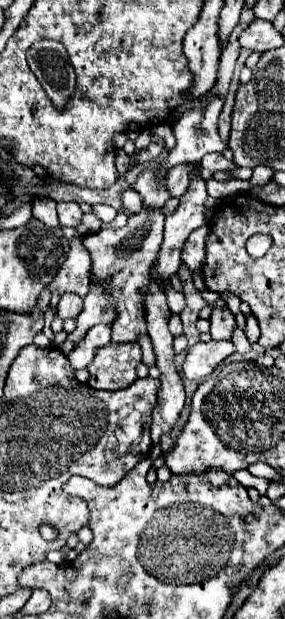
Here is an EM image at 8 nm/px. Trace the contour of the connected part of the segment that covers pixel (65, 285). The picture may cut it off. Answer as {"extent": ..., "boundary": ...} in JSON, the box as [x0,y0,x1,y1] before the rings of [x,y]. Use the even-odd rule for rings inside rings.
{"extent":[48,238,90,298],"boundary":[[[76,238],[70,242],[68,258],[54,276],[54,282],[50,282],[48,290],[60,296],[70,292],[84,298],[88,292],[88,284],[90,284],[90,254],[86,254],[82,238]]]}

